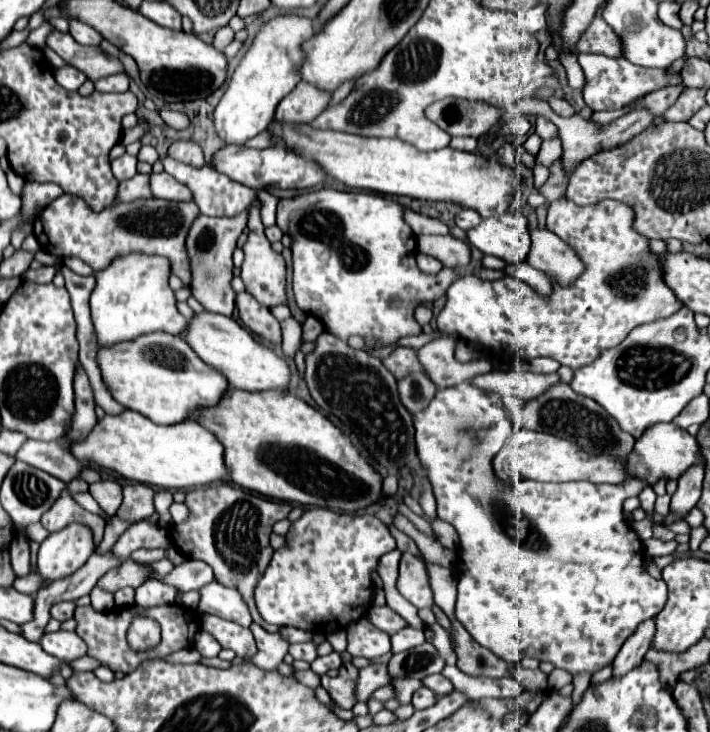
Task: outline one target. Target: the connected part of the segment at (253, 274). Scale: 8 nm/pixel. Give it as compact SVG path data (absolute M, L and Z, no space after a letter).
M254 199L252 205L250 205L250 213L248 213L248 229L250 229L250 235L248 235L248 241L246 245L242 247L244 249L244 263L242 263L242 281L246 285L246 291L250 295L254 295L262 305L266 307L272 307L272 305L278 305L278 303L286 303L286 263L282 259L280 253L274 253L272 247L270 247L270 241L266 239L264 235L264 225L260 221L260 201Z

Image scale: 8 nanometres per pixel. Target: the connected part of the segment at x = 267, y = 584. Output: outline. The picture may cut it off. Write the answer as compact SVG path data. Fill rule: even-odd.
M306 509L302 513L302 517L298 521L294 521L290 525L290 531L286 533L286 545L280 547L278 551L274 551L274 557L272 561L268 563L264 575L260 577L260 581L256 583L256 589L254 589L254 599L256 599L256 607L262 615L262 619L266 623L272 623L272 625L280 625L280 627L296 627L296 629L306 629L306 631L312 631L312 633L334 633L338 629L346 629L346 625L358 621L364 617L364 613L372 607L372 599L374 599L374 577L372 573L376 571L376 565L378 565L378 559L396 549L396 541L394 537L390 535L390 529L380 521L376 519L374 515L346 515L346 513L334 513L330 509Z

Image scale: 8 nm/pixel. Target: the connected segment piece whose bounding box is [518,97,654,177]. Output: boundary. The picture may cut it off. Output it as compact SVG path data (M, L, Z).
M532 97L532 99L522 99L518 103L518 111L522 115L534 115L534 113L540 113L544 115L546 119L550 119L556 127L558 127L558 135L562 139L562 167L564 167L564 173L570 177L570 173L574 173L574 169L586 159L586 157L592 157L592 153L598 153L602 149L612 149L612 147L618 147L620 143L624 141L630 141L634 135L638 135L642 129L646 129L650 123L652 123L652 115L648 111L638 111L638 113L628 113L628 115L622 115L618 117L616 121L608 123L608 125L600 125L600 123L594 123L592 119L582 119L578 113L564 119L564 117L558 117L544 99L538 99L538 97Z

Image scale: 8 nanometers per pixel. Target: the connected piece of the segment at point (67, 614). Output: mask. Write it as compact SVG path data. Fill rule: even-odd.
M64 601L64 603L58 603L54 605L54 609L50 611L50 615L58 621L66 621L66 619L72 619L74 617L74 609L76 609L76 603L72 601Z

